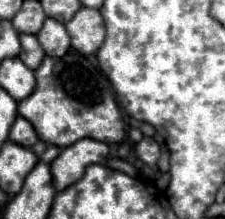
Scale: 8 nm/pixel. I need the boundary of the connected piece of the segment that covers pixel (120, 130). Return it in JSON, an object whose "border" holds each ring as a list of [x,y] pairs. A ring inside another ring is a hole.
{"border":[[[44,57],[42,65],[34,71],[34,75],[36,89],[30,97],[18,103],[18,113],[34,125],[38,137],[44,143],[68,147],[84,137],[90,137],[112,145],[124,139],[124,119],[114,101],[110,81],[100,71],[100,67],[90,63],[88,57]]]}

